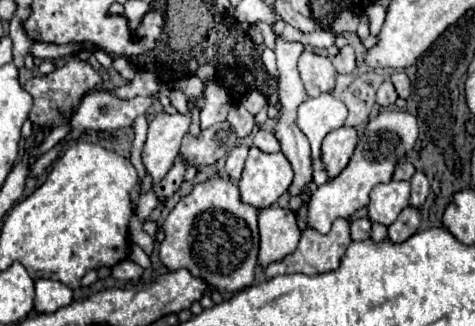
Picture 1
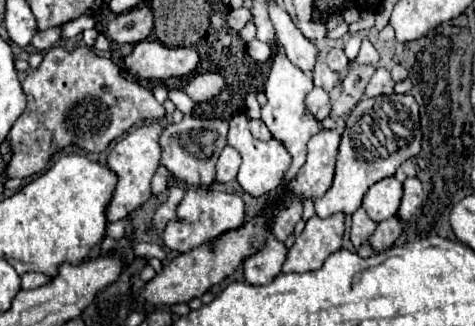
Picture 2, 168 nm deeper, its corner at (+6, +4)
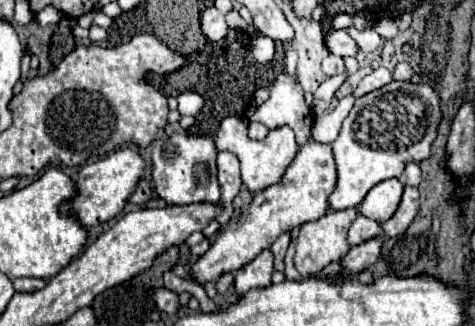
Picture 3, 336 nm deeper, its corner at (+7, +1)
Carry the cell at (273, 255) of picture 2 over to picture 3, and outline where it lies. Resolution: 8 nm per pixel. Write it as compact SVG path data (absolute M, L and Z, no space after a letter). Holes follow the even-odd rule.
M265 249L253 261L249 261L245 267L241 267L235 273L237 297L243 297L251 289L269 287L271 285L271 273L273 273L273 253L269 249Z

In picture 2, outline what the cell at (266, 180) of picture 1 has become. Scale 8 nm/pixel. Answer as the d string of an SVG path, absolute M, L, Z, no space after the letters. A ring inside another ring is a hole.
M238 114L230 120L230 132L228 132L228 144L234 146L240 156L242 156L242 166L238 170L238 184L254 198L260 198L264 194L270 194L278 188L278 184L282 182L282 176L284 172L288 170L290 166L290 154L286 152L286 148L282 148L282 144L278 144L278 140L268 140L268 142L262 142L262 140L256 140L250 130L248 130L248 118L244 114Z

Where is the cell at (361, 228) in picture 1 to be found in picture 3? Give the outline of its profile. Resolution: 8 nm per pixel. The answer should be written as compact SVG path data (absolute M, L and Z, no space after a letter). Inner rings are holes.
M361 213L357 215L357 219L351 223L349 227L349 243L351 245L359 245L363 241L375 239L375 237L383 237L383 229L377 221L363 217Z

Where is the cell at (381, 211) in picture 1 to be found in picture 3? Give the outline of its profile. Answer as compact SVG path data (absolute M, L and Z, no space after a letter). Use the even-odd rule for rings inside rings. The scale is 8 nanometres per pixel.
M385 179L377 183L361 201L361 215L385 223L399 207L403 195L403 183L399 179Z

